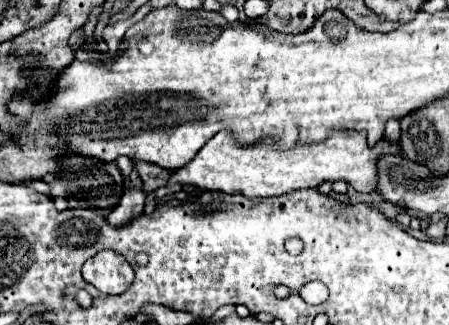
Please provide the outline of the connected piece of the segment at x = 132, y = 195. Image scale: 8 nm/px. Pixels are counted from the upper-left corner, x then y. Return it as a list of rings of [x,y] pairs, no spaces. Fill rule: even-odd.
[[[136,188],[128,190],[128,192],[120,198],[120,202],[118,202],[118,206],[112,210],[112,214],[108,216],[108,222],[118,226],[118,224],[124,224],[124,222],[128,222],[128,220],[140,216],[140,214],[144,212],[144,202],[146,202],[146,194],[144,194],[142,190],[136,190]]]

